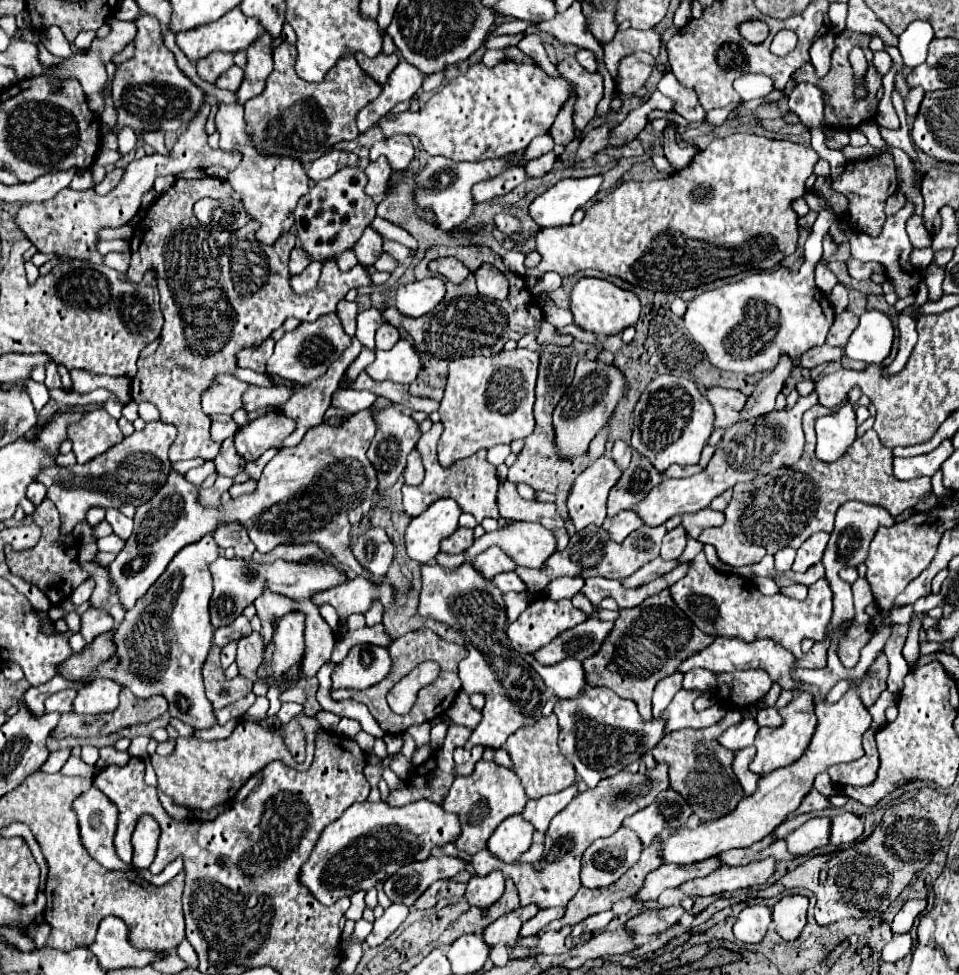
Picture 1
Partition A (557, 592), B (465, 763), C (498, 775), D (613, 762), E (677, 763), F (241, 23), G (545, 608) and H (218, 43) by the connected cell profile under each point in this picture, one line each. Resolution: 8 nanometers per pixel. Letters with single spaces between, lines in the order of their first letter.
A
B
C
D
E
F H
G

